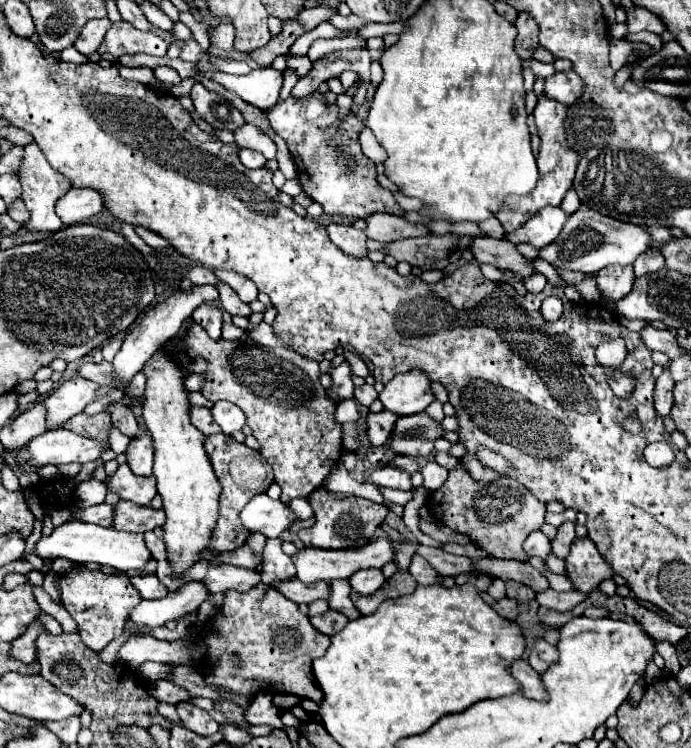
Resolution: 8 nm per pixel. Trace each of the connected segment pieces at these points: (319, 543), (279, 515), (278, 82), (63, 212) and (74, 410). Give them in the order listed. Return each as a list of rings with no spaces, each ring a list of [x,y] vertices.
[[[319,487],[311,495],[311,507],[315,511],[315,525],[309,529],[299,529],[297,535],[305,543],[305,547],[321,547],[321,549],[351,549],[361,547],[371,541],[375,529],[383,523],[389,509],[385,505],[375,505],[363,497],[343,497],[339,499],[335,493]]]
[[[269,495],[253,497],[241,511],[241,523],[251,533],[263,533],[269,539],[279,537],[299,517],[283,501],[273,501]]]
[[[273,67],[253,69],[247,75],[227,75],[211,71],[209,79],[223,85],[229,91],[235,91],[243,101],[259,109],[273,107],[279,101],[279,93],[283,87],[283,73],[275,71]]]
[[[73,187],[57,201],[57,215],[63,219],[65,225],[87,223],[95,215],[99,215],[103,207],[105,207],[105,203],[97,189]]]
[[[77,375],[61,383],[43,401],[47,407],[47,429],[57,429],[73,415],[83,413],[85,407],[97,399],[97,389],[97,383]]]

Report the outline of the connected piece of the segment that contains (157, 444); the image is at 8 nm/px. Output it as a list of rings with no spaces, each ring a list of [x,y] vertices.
[[[165,345],[163,349],[157,349],[157,355],[153,355],[141,371],[147,377],[143,419],[155,449],[153,475],[157,477],[157,489],[163,497],[163,509],[167,513],[167,521],[163,525],[163,543],[167,549],[167,561],[171,565],[171,577],[183,577],[189,567],[201,561],[201,553],[209,545],[219,517],[221,485],[203,447],[205,435],[191,425],[189,419],[191,403],[189,391],[185,389],[185,373],[181,373],[181,369],[177,369],[177,365],[165,357]]]

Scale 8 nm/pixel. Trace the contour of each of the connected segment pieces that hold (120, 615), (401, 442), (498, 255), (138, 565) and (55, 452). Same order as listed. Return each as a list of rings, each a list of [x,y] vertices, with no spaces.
[[[75,567],[69,573],[61,575],[59,587],[61,603],[67,609],[67,613],[77,621],[83,643],[97,653],[109,641],[121,635],[125,623],[129,621],[129,613],[133,611],[135,605],[143,601],[137,589],[133,589],[127,575],[105,575],[101,571],[87,571],[83,567]]]
[[[425,411],[401,417],[397,421],[389,447],[397,455],[411,455],[411,457],[425,457],[435,451],[435,439],[443,437],[441,421],[431,419]]]
[[[475,237],[469,245],[479,263],[489,263],[503,271],[511,271],[519,281],[537,273],[533,267],[533,259],[523,257],[517,247],[505,239],[493,237]]]
[[[69,521],[53,529],[51,535],[41,537],[41,541],[37,543],[37,555],[41,559],[67,557],[75,563],[95,561],[99,565],[111,565],[121,573],[127,573],[129,569],[143,569],[151,559],[151,553],[141,533],[121,533],[121,531],[115,531],[113,527],[99,527],[91,523],[81,523],[81,521]]]
[[[67,429],[47,431],[35,437],[25,449],[29,449],[33,461],[27,465],[19,465],[23,471],[33,473],[41,465],[59,465],[59,463],[89,463],[101,457],[105,449],[109,449],[109,441],[95,441],[89,437],[81,437]]]

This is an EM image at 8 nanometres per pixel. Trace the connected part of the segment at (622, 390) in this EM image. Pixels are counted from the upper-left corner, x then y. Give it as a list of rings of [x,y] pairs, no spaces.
[[[615,371],[613,375],[609,375],[607,377],[607,381],[609,381],[609,387],[613,389],[613,393],[617,395],[617,397],[627,397],[633,389],[635,389],[635,377],[633,375],[629,375],[629,373],[623,373],[623,371]]]

